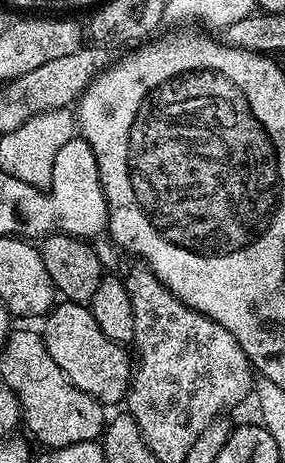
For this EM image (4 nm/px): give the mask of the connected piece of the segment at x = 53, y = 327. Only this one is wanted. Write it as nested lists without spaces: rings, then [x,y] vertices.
[[[64,300],[42,318],[41,324],[43,342],[49,355],[53,355],[53,363],[57,363],[61,371],[65,371],[67,378],[78,389],[107,407],[114,401],[122,402],[126,398],[127,391],[131,388],[132,354],[103,334],[87,305]]]

